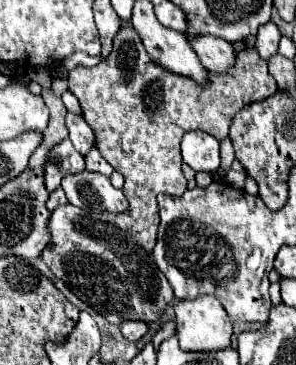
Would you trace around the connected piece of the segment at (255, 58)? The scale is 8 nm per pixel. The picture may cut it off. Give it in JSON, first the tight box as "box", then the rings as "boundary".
{"box":[40,25,278,325],"boundary":[[[122,25],[122,29],[118,31],[118,35],[116,35],[116,39],[114,39],[114,49],[112,49],[112,53],[110,53],[106,59],[102,59],[96,67],[82,67],[82,65],[80,65],[80,67],[72,69],[70,75],[68,75],[68,87],[70,87],[70,91],[78,97],[78,101],[80,101],[80,105],[82,105],[84,119],[86,119],[86,123],[92,127],[92,131],[94,131],[94,135],[96,135],[96,147],[98,147],[98,151],[100,151],[100,155],[102,155],[104,159],[110,159],[110,163],[120,163],[120,173],[122,173],[124,179],[126,179],[126,183],[124,183],[124,195],[126,195],[126,199],[128,199],[130,209],[128,209],[126,213],[94,213],[94,211],[86,211],[86,209],[72,207],[70,203],[68,203],[68,205],[56,207],[56,209],[52,211],[52,215],[50,215],[50,221],[48,221],[50,243],[44,247],[44,251],[42,251],[40,257],[44,259],[44,263],[48,265],[48,269],[50,269],[58,279],[62,279],[62,281],[66,283],[66,287],[68,287],[78,299],[82,299],[86,305],[90,305],[90,307],[92,307],[96,313],[100,313],[106,321],[110,321],[110,323],[114,323],[114,325],[120,325],[122,321],[128,321],[128,319],[138,319],[138,321],[146,321],[146,323],[158,321],[158,319],[160,319],[160,309],[164,309],[164,307],[174,299],[174,295],[172,295],[170,283],[164,279],[164,275],[160,275],[160,271],[158,271],[158,267],[156,267],[156,263],[154,263],[154,259],[152,259],[152,249],[154,249],[156,233],[158,233],[158,205],[156,205],[156,195],[158,195],[158,193],[166,193],[166,195],[172,195],[172,197],[180,197],[180,195],[186,191],[186,179],[184,179],[182,169],[180,169],[180,165],[182,165],[180,141],[182,141],[184,133],[196,131],[196,129],[198,129],[198,131],[204,131],[204,133],[210,133],[210,135],[216,137],[218,141],[226,139],[226,137],[228,137],[228,127],[230,127],[232,117],[234,117],[238,111],[242,111],[246,105],[250,105],[250,103],[254,103],[254,101],[262,101],[262,99],[266,99],[268,95],[272,95],[272,93],[278,89],[278,87],[276,87],[276,81],[274,81],[272,75],[268,73],[268,63],[266,63],[266,59],[262,59],[262,57],[258,55],[256,49],[244,49],[244,51],[240,51],[240,53],[236,55],[236,67],[232,67],[232,71],[230,71],[228,75],[212,75],[212,83],[210,83],[208,87],[196,87],[196,83],[188,83],[188,79],[180,79],[178,75],[166,75],[166,71],[160,71],[160,67],[156,67],[156,65],[148,59],[148,53],[144,51],[144,45],[140,43],[136,31],[134,31],[132,27],[124,27],[124,25]]]}

